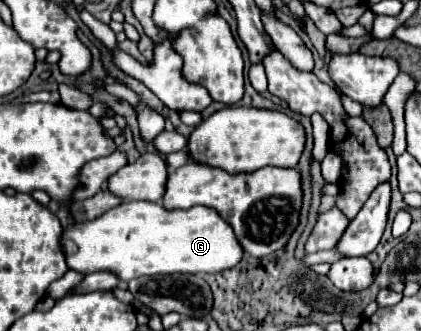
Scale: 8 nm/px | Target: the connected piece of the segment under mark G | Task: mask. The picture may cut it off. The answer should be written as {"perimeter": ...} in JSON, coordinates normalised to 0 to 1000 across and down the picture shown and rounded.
{"perimeter":[[[290,610],[238,659],[176,677],[152,695],[147,743],[171,816],[209,828],[261,816],[290,852],[366,828],[518,828],[561,804],[580,749],[561,725],[551,683],[494,622],[447,634],[394,634],[375,610]]]}

